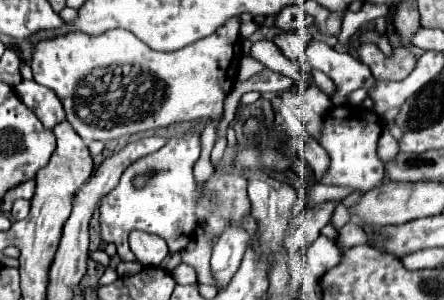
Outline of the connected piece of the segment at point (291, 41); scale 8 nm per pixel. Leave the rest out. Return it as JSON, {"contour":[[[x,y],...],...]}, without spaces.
{"contour":[[[301,32],[279,34],[273,40],[281,48],[283,56],[287,56],[291,62],[295,62],[307,78],[311,78],[311,64],[309,64],[307,54],[305,54],[305,48],[307,48],[309,40],[311,40],[311,36],[309,34],[301,34]]]}

